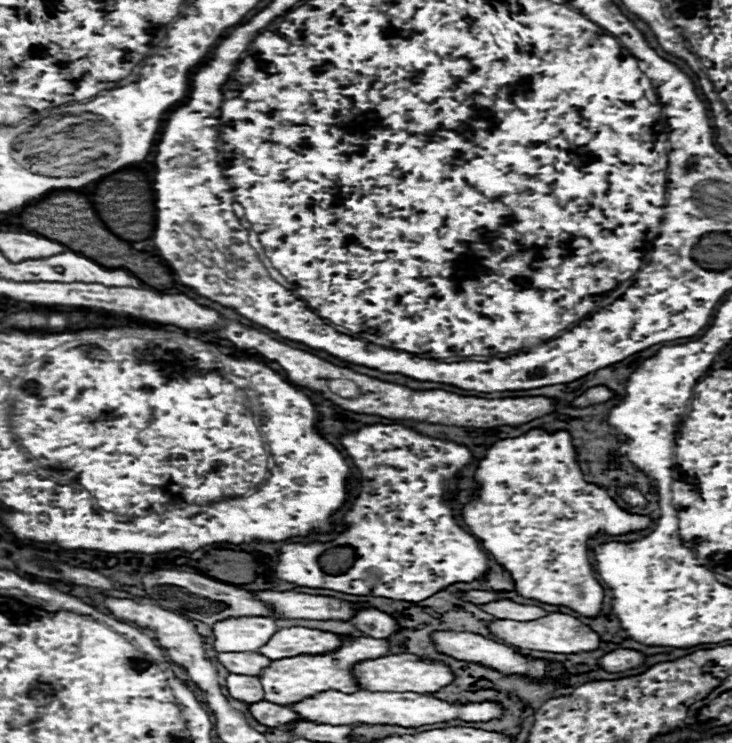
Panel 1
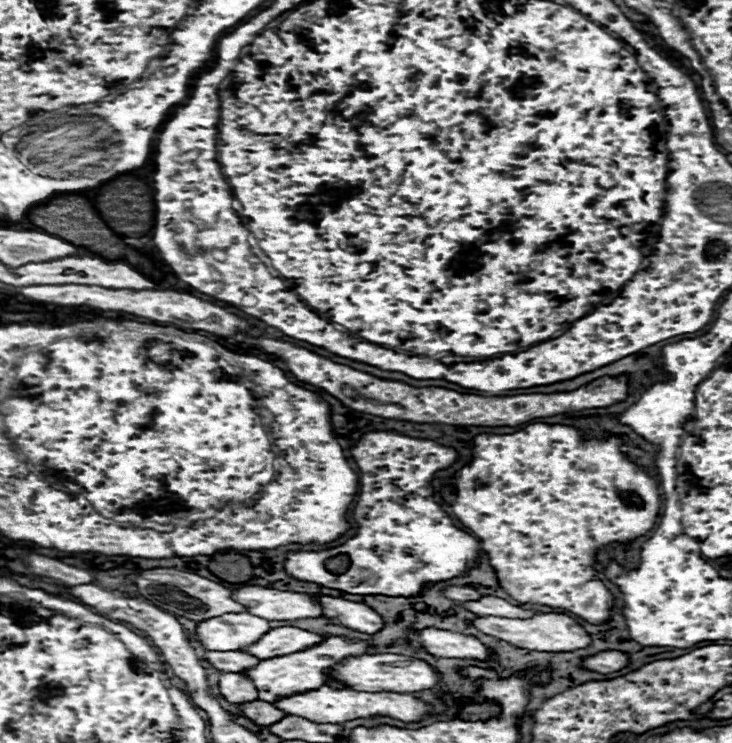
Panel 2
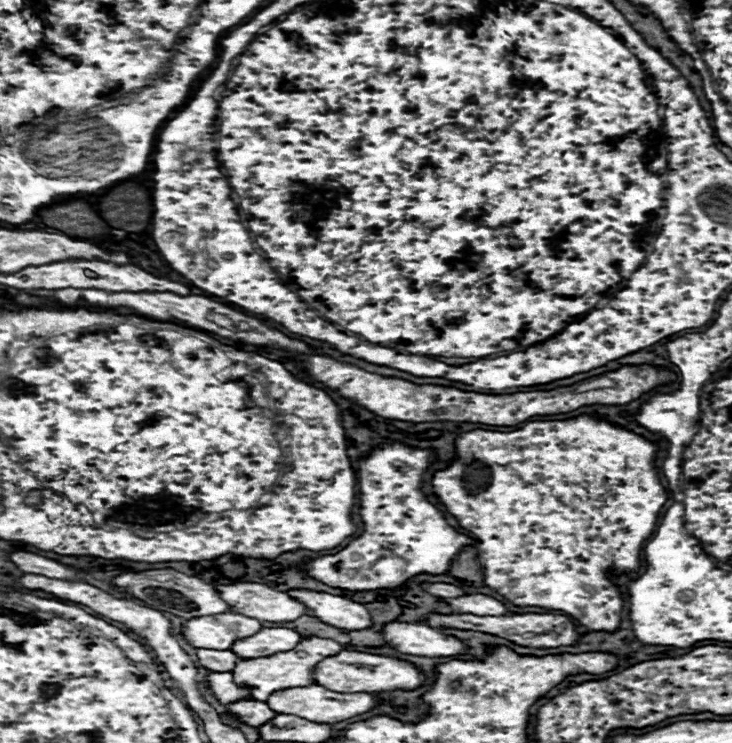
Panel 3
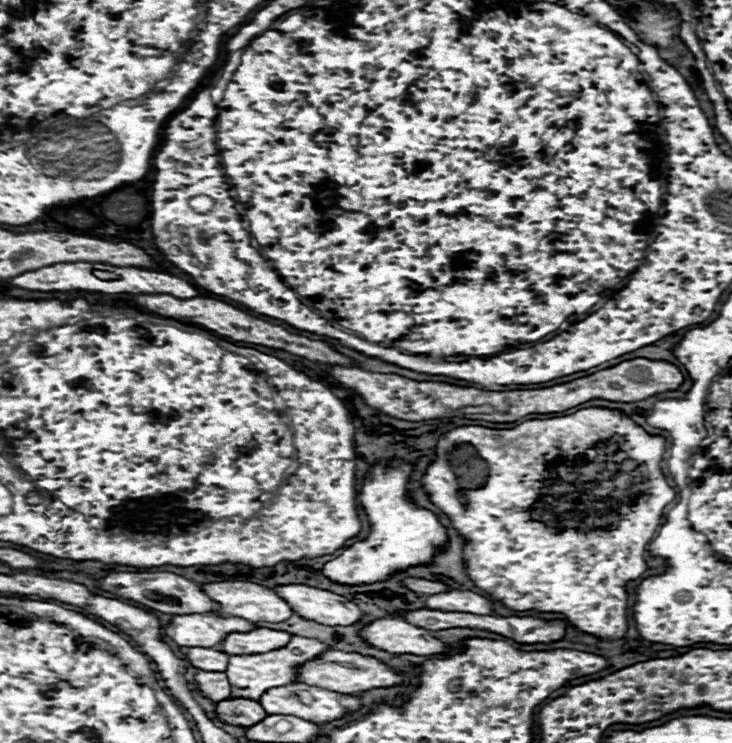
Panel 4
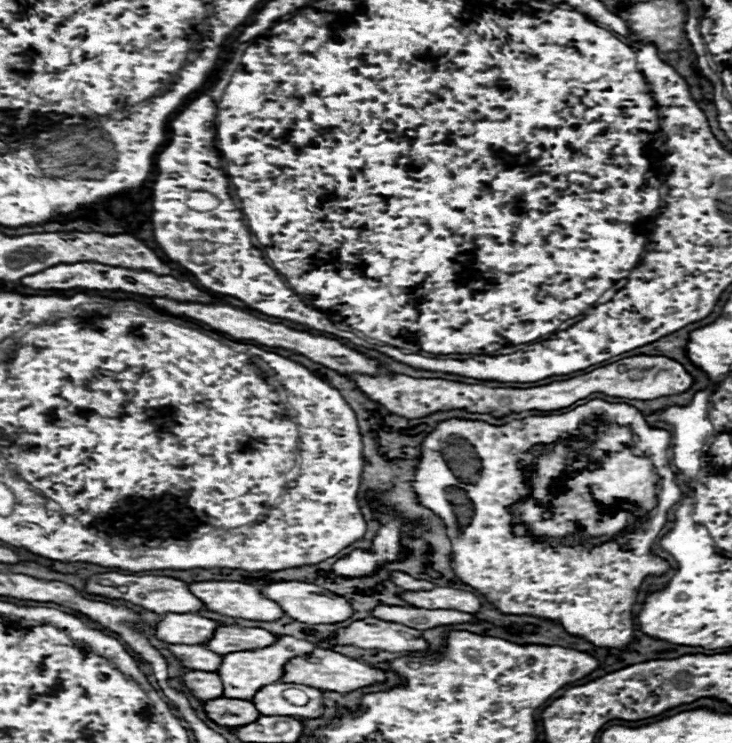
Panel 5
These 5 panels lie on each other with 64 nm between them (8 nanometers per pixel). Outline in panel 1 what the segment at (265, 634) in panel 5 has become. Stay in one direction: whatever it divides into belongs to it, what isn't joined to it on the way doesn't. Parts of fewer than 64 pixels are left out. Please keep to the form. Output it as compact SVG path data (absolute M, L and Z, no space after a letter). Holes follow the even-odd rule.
M294 626L278 630L272 636L272 640L266 646L262 646L258 652L272 660L282 660L290 656L316 656L326 652L336 652L336 648L342 646L344 638L356 640L352 636L340 636L332 632Z

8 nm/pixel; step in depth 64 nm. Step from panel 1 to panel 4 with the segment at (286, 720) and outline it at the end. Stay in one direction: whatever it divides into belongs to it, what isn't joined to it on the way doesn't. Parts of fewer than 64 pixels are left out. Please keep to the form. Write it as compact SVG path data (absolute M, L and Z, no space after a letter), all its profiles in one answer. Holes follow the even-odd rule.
M232 698L232 700L218 702L216 716L218 716L218 720L228 722L228 724L250 726L250 724L258 724L258 720L264 720L266 718L266 710L256 700Z

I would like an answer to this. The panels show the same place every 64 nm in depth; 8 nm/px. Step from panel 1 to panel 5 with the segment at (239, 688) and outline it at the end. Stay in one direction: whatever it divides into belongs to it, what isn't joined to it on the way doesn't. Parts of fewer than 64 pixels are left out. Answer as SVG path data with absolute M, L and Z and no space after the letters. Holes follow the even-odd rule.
M186 672L184 684L192 694L200 700L214 700L218 696L224 696L224 684L216 672Z

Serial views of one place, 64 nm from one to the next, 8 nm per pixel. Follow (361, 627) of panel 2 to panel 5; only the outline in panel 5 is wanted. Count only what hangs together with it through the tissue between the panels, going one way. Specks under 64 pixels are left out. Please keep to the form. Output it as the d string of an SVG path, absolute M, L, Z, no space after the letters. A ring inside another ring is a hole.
M276 582L262 588L262 594L278 602L286 616L304 624L334 624L352 618L352 606L320 586L306 582Z

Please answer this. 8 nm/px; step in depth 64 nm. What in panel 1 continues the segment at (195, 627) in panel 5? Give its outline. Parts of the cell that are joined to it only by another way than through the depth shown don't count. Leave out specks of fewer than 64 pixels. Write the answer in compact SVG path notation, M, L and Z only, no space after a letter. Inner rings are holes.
M228 618L214 624L214 648L218 652L258 652L274 632L278 632L274 618Z

